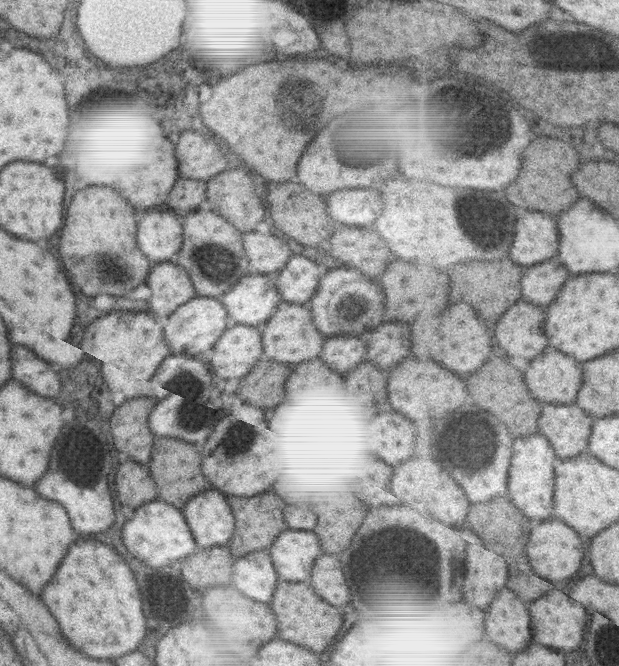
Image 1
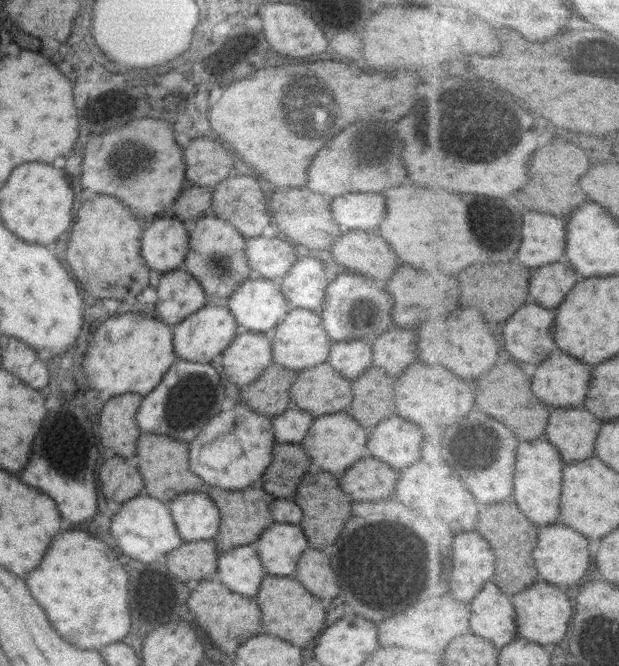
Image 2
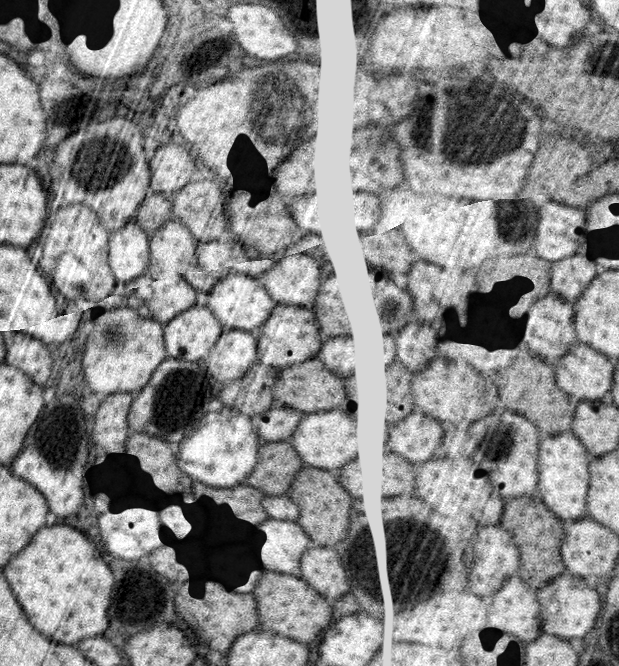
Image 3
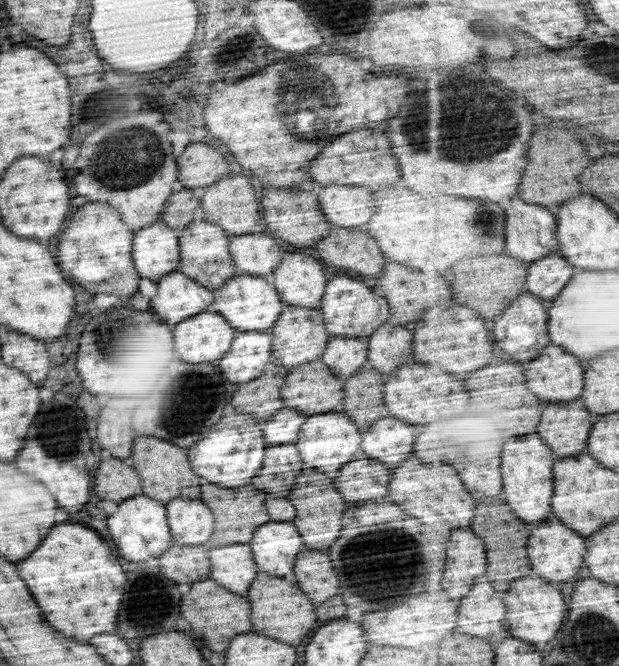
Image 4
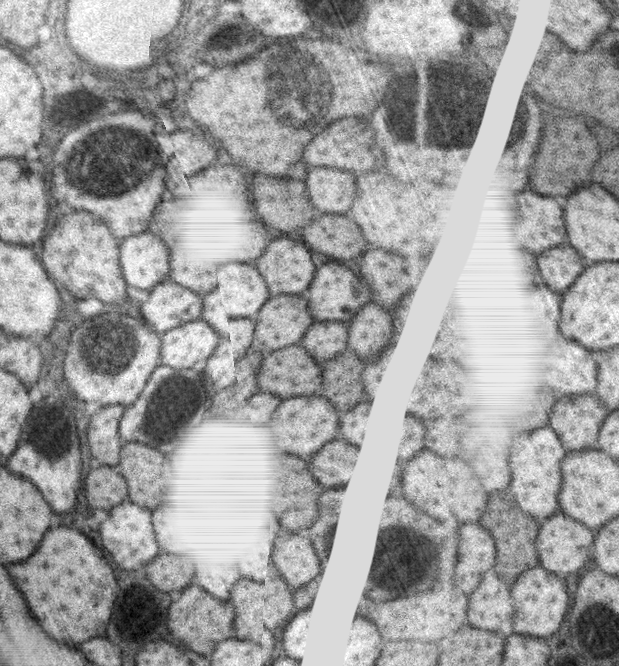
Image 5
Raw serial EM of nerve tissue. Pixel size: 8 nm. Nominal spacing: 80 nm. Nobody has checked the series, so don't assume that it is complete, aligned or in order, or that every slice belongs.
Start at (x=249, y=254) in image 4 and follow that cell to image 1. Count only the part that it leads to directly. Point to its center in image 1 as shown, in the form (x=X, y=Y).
(x=266, y=255)

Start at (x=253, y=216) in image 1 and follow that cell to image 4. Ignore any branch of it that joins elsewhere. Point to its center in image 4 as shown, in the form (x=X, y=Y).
(x=229, y=203)

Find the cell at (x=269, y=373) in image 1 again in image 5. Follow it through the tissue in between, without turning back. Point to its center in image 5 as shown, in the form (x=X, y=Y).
(x=237, y=403)

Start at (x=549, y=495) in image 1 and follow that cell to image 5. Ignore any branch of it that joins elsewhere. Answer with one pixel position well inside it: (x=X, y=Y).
(x=537, y=457)

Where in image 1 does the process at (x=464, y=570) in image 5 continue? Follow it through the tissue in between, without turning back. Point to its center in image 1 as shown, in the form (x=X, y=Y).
(x=488, y=568)

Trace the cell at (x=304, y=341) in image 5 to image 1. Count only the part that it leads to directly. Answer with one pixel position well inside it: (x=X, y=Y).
(x=342, y=354)

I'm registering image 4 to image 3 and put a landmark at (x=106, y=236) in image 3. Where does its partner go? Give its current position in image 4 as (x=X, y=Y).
(x=133, y=232)

